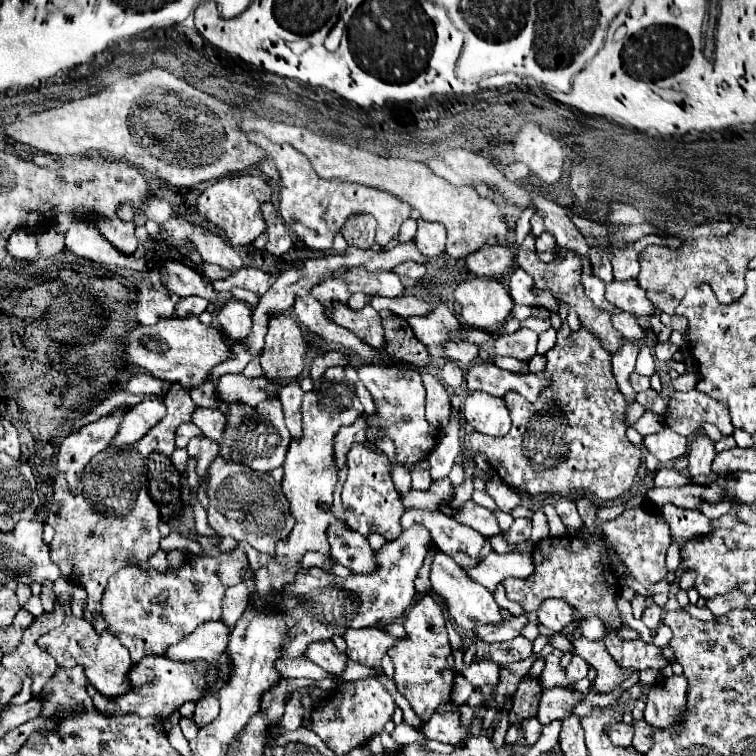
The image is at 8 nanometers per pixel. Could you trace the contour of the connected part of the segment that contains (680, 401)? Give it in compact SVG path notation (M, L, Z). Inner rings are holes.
M673 392L673 396L669 398L669 410L671 418L667 426L681 436L695 436L697 432L701 432L699 426L703 422L715 424L725 436L733 434L727 404L721 404L703 392Z

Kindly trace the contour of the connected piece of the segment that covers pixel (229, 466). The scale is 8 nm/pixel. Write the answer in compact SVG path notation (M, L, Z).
M215 458L209 468L207 494L207 524L219 536L233 536L235 540L247 542L255 550L269 554L269 538L283 538L285 532L291 532L293 520L287 508L287 498L269 474L255 472L237 462L225 462L223 458Z

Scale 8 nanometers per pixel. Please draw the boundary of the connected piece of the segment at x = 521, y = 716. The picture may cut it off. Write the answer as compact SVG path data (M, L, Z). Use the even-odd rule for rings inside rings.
M525 676L513 696L513 704L509 710L509 722L511 724L519 724L527 718L533 718L537 712L537 704L539 704L539 696L541 696L541 686L537 678L529 678Z

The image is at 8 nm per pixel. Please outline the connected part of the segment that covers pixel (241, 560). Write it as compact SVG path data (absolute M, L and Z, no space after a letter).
M239 548L239 552L235 550L235 552L221 554L221 564L223 564L223 572L219 572L219 576L223 576L223 582L227 586L243 582L245 572L251 568L249 560L247 560L247 554L241 548Z

